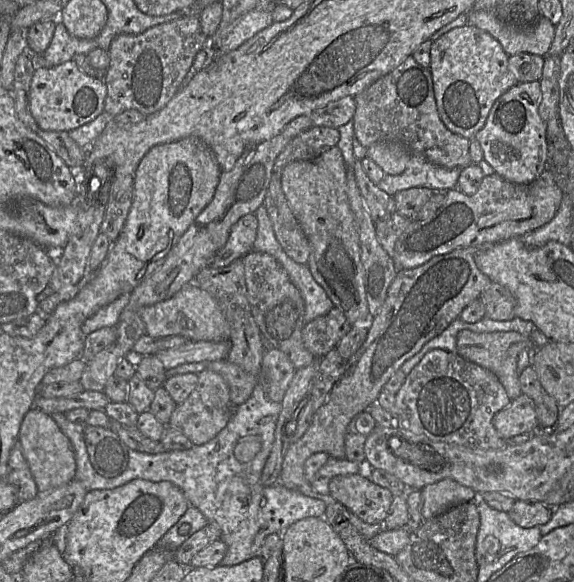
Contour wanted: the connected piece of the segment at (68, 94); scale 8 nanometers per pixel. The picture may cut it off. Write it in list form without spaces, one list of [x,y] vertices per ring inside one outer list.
[[[70,60],[56,66],[35,69],[29,90],[30,111],[41,129],[69,132],[104,112],[106,94],[107,87],[103,79],[85,74]]]

